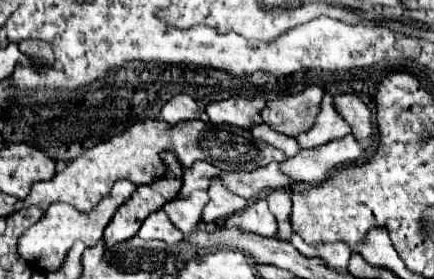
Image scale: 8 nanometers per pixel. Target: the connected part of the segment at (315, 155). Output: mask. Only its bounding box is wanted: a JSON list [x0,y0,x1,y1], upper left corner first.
[279,135,363,185]

